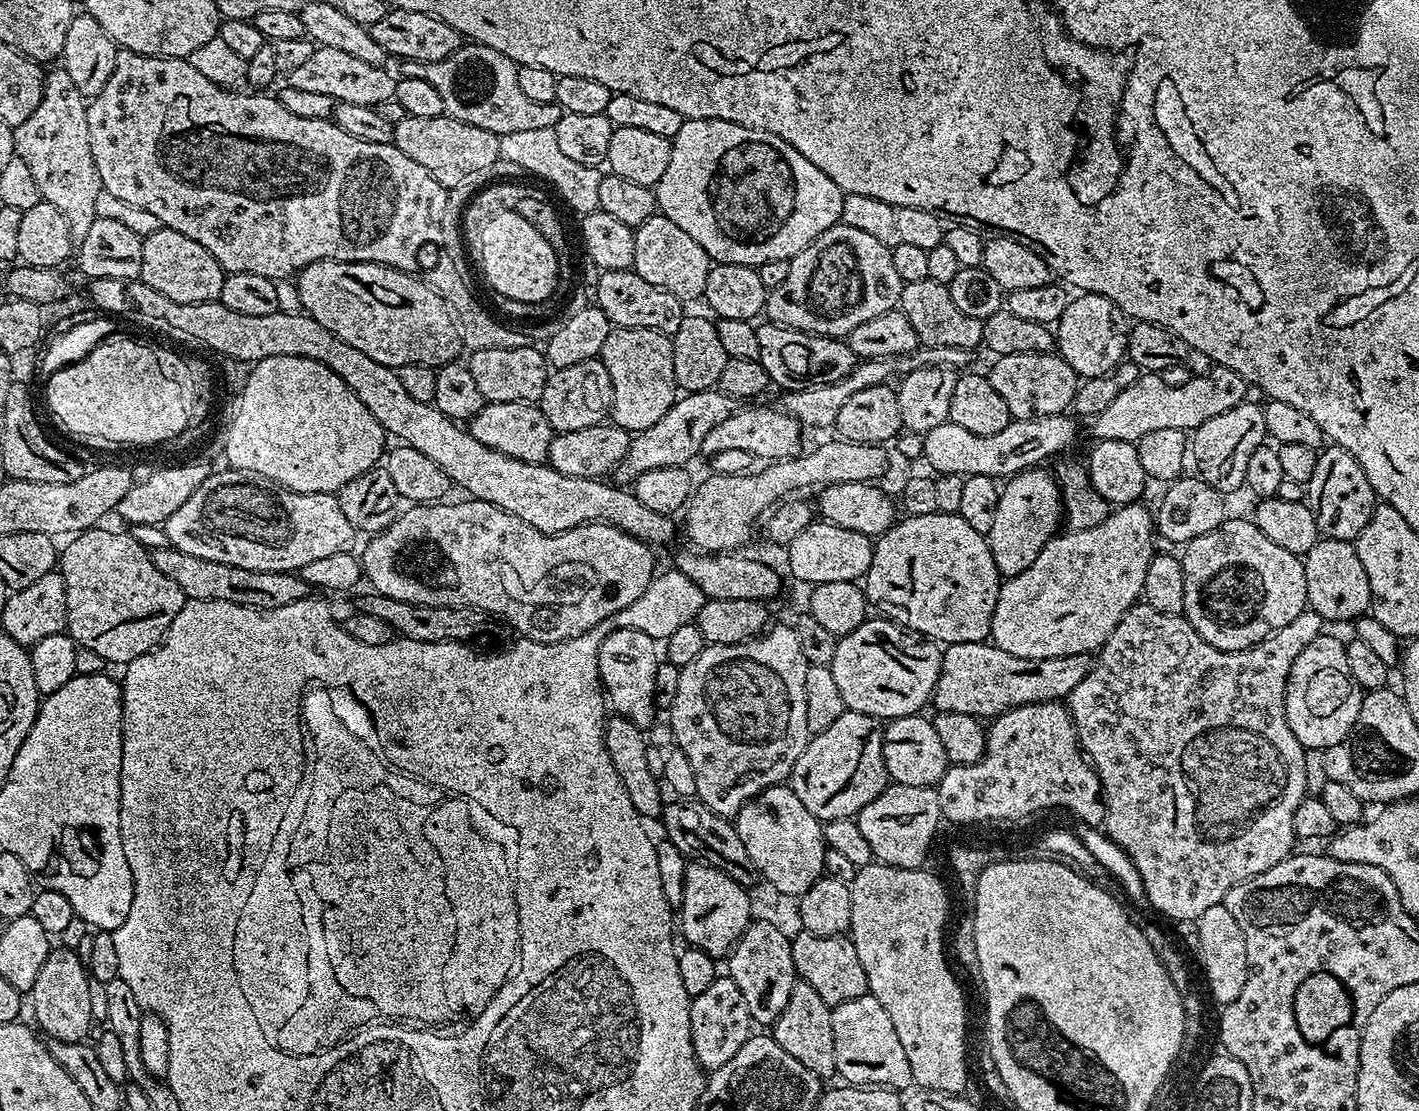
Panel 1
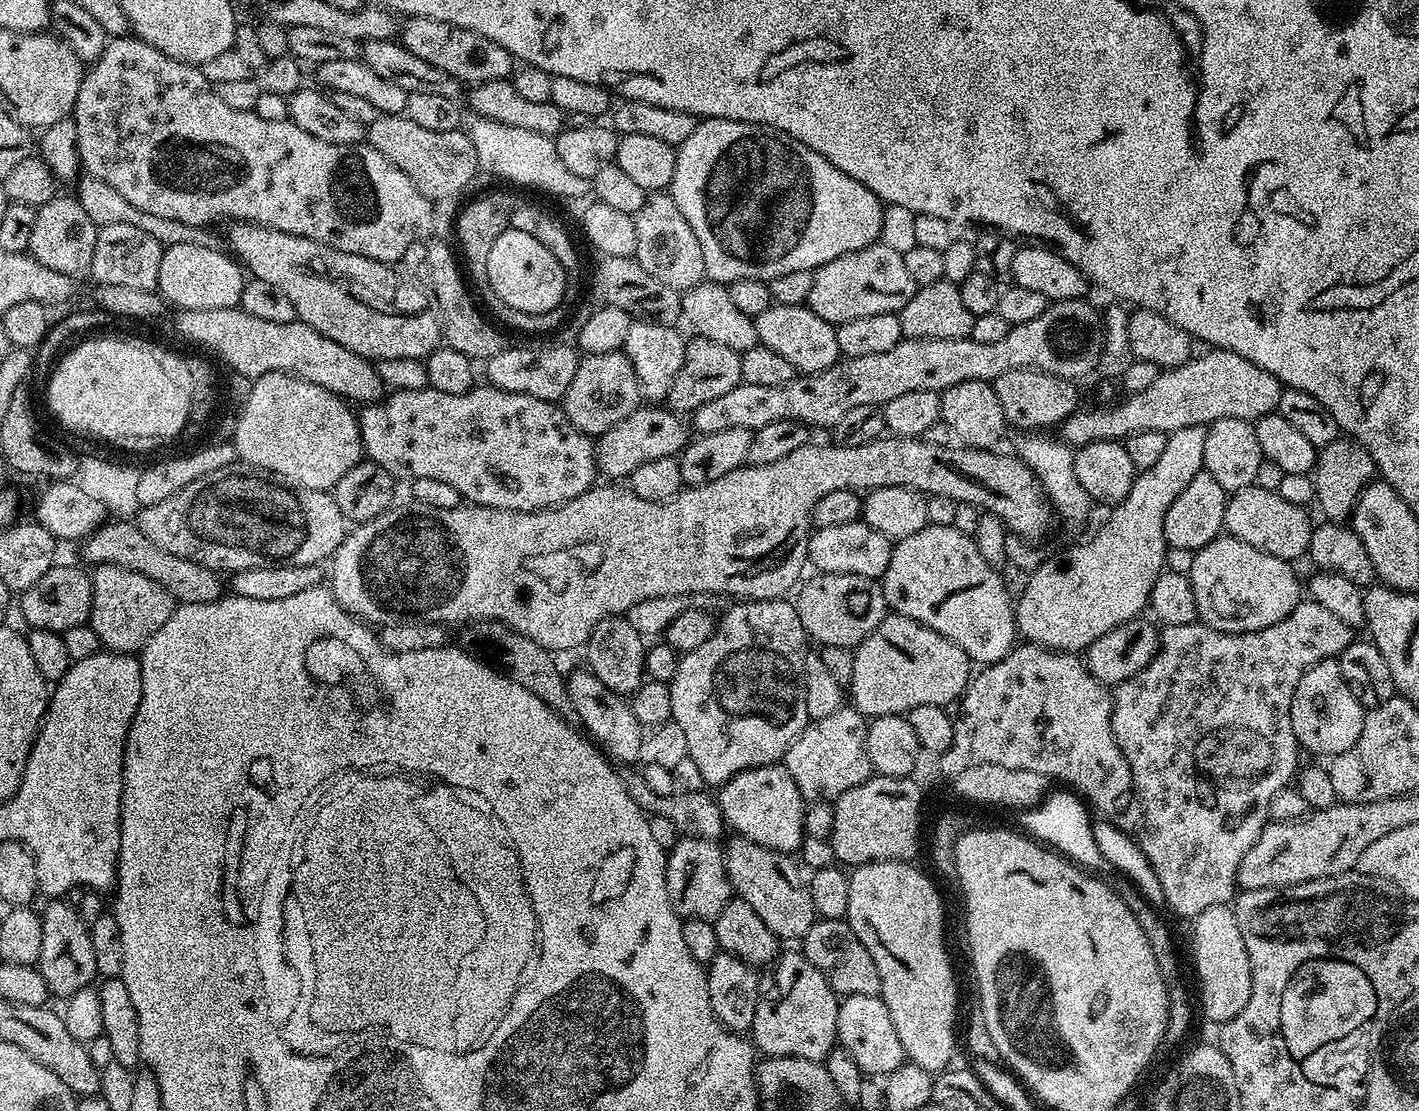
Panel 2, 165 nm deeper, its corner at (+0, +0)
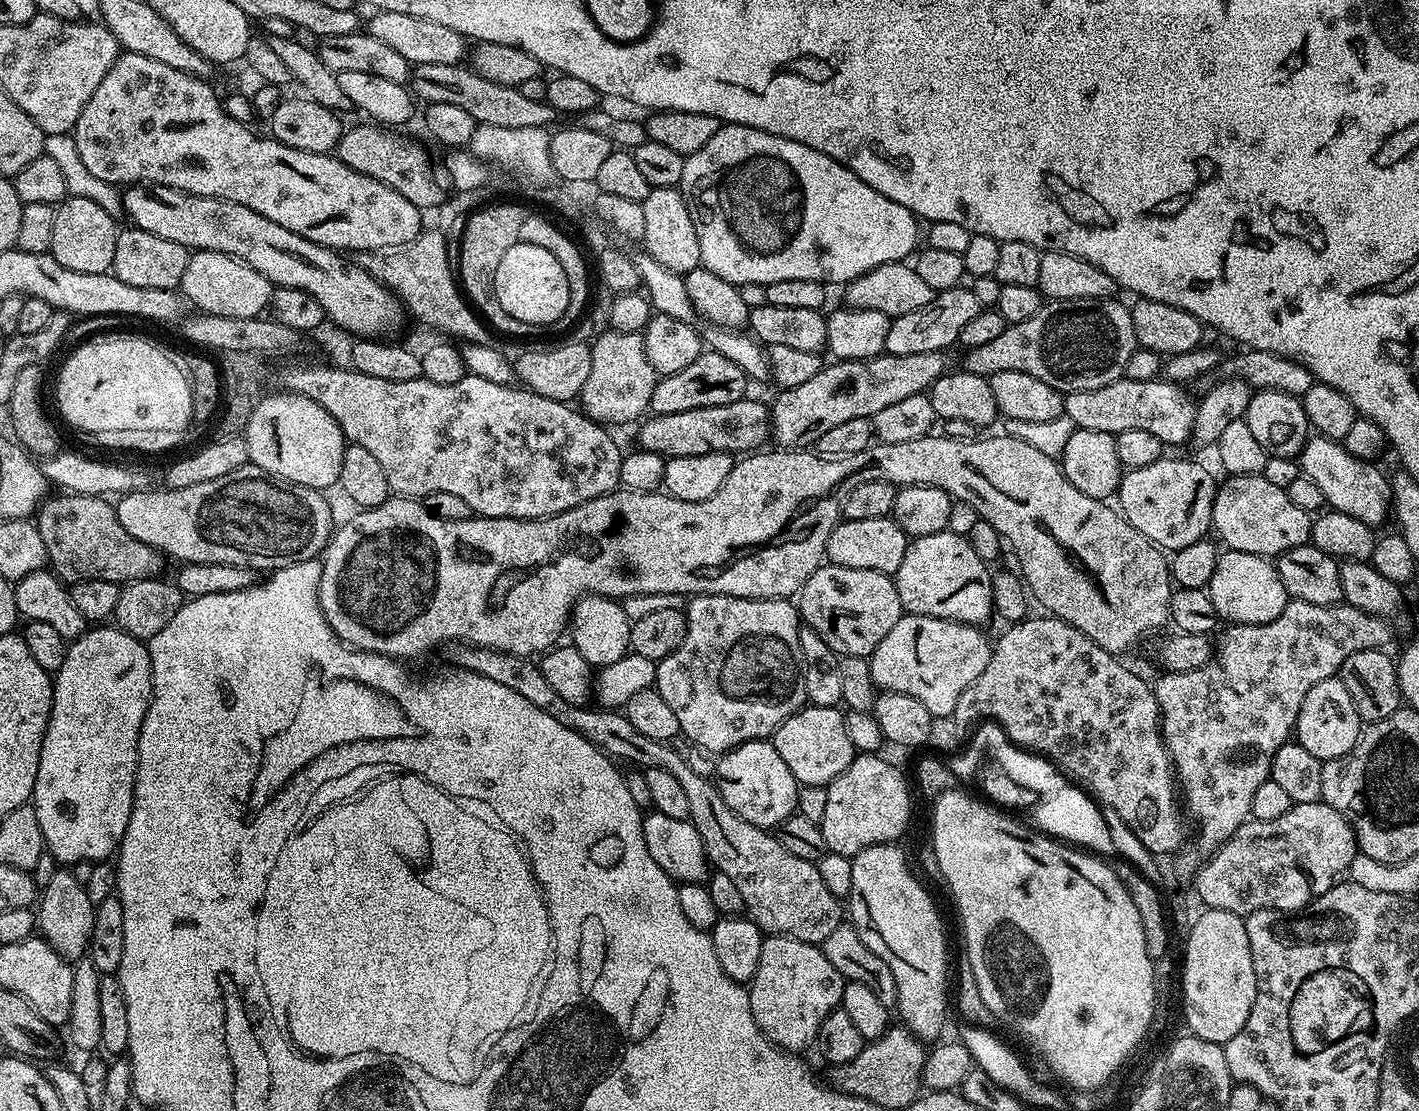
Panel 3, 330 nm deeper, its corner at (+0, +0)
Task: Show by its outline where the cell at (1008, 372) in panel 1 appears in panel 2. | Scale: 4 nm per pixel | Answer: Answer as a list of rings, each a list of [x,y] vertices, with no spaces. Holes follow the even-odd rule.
[[[1015,368],[1006,374],[1002,374],[994,381],[994,387],[998,394],[998,402],[1002,405],[1005,425],[1012,424],[1016,430],[1052,430],[1064,423],[1064,419],[1077,411],[1076,388],[1071,380],[1061,376],[1051,376],[1048,372],[1042,372],[1038,368]]]

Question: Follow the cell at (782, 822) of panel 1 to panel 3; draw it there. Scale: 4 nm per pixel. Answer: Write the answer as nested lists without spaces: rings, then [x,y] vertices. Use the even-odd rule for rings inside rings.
[[[767,739],[751,740],[731,748],[717,760],[720,761],[716,764],[714,783],[726,806],[730,806],[734,814],[746,818],[746,822],[765,830],[776,830],[785,818],[796,812],[796,779]]]

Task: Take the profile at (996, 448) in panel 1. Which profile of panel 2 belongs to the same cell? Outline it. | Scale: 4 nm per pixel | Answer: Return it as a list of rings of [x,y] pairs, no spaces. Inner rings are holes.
[[[1221,348],[1205,352],[1208,352],[1205,356],[1197,355],[1182,366],[1161,371],[1147,390],[1131,393],[1124,401],[1092,408],[1089,412],[1073,412],[1059,425],[1059,435],[1065,444],[1078,449],[1099,440],[1123,442],[1142,430],[1177,432],[1186,426],[1207,426],[1222,418],[1255,422],[1279,409],[1282,385],[1278,378],[1233,352]]]

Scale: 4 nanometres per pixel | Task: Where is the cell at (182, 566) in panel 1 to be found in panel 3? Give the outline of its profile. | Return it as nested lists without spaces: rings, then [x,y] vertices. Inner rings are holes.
[[[75,494],[49,495],[40,504],[34,516],[38,534],[42,534],[42,542],[46,545],[48,564],[64,582],[81,580],[105,580],[111,584],[126,585],[133,580],[155,580],[166,563],[166,557],[159,548],[151,548],[146,542],[138,542],[134,534],[126,534],[116,517],[115,507],[102,496],[77,496]]]

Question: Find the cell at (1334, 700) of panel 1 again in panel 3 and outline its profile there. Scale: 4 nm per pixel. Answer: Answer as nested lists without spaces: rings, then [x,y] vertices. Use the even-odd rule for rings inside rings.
[[[1339,675],[1318,682],[1318,686],[1310,686],[1310,694],[1302,698],[1302,710],[1298,710],[1295,743],[1306,746],[1314,758],[1323,762],[1345,756],[1360,739],[1361,731],[1361,718],[1354,710],[1354,702],[1350,702],[1350,694],[1346,694],[1346,686],[1342,686]]]

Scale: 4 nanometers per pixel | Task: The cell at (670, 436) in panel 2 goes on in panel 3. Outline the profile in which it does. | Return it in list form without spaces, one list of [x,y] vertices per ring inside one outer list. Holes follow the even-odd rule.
[[[751,398],[730,402],[726,406],[702,406],[698,410],[682,410],[682,414],[652,414],[640,426],[639,447],[645,452],[658,452],[665,458],[711,452],[751,454],[763,449],[767,445],[764,443],[767,440],[769,442],[773,435],[769,405]]]

